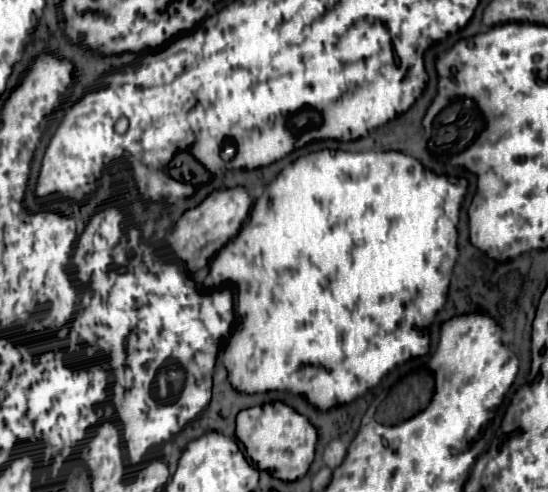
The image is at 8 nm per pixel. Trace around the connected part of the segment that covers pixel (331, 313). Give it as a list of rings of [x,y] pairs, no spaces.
[[[317,151],[299,157],[291,165],[287,165],[265,189],[265,193],[253,203],[251,217],[247,225],[233,237],[213,259],[209,267],[209,275],[205,277],[205,287],[223,287],[223,285],[237,285],[237,313],[239,323],[231,339],[227,341],[225,351],[249,351],[251,353],[225,353],[223,351],[223,365],[229,373],[229,383],[233,389],[241,393],[267,393],[267,391],[291,391],[295,395],[303,395],[309,405],[329,411],[339,405],[347,405],[355,401],[361,393],[375,387],[393,367],[425,355],[429,349],[427,341],[427,327],[437,315],[437,311],[445,305],[447,289],[457,251],[457,221],[459,221],[459,207],[467,185],[449,183],[447,177],[435,175],[427,171],[417,159],[387,151],[387,153],[349,153],[349,151]]]

